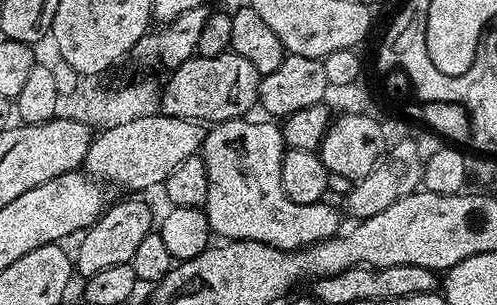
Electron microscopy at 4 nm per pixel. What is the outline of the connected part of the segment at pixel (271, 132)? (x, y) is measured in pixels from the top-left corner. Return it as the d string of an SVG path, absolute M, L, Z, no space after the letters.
M251 119L224 120L222 124L214 125L203 137L201 155L209 174L209 198L205 211L212 233L227 242L256 240L282 252L296 252L298 248L306 248L318 240L330 240L340 231L338 210L330 208L327 202L298 204L288 198L281 187L281 162L285 151L282 127L275 122L258 124Z

